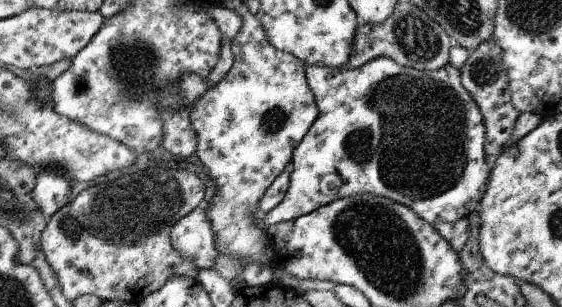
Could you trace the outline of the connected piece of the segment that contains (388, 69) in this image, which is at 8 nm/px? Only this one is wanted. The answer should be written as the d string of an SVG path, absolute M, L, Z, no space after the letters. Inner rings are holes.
M380 56L375 60L370 60L366 64L362 64L360 68L342 67L341 69L328 68L324 65L306 65L308 86L315 94L315 101L319 108L319 118L312 124L311 130L304 136L302 142L295 148L294 158L291 160L292 172L286 198L268 214L264 216L264 220L260 223L264 228L272 227L277 223L286 223L290 220L296 220L299 216L310 214L326 204L340 200L346 196L356 196L356 194L374 194L376 196L384 196L396 202L407 205L434 226L436 222L455 223L468 217L468 214L476 207L478 196L482 186L486 184L486 180L490 180L491 167L486 160L484 152L484 144L486 140L485 126L482 113L479 106L472 100L471 93L464 88L460 71L451 64L446 64L440 70L418 71L412 67L406 67L398 64L395 60ZM336 173L342 180L342 185L338 186L336 192L332 194L323 194L320 190L320 181L326 174Z

